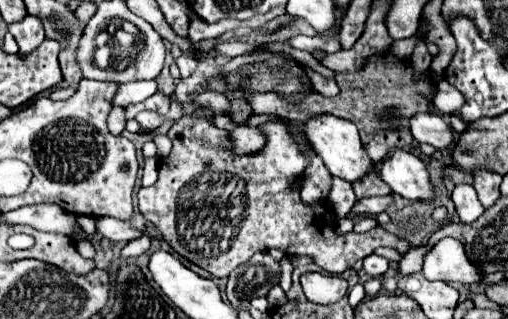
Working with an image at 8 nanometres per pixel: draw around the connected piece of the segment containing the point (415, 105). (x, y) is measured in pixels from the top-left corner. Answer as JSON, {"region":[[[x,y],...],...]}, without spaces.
{"region":[[[389,50],[371,54],[363,68],[357,72],[335,72],[335,80],[341,88],[335,98],[309,94],[301,104],[293,106],[287,102],[277,102],[275,94],[255,94],[251,98],[251,104],[259,114],[279,114],[287,120],[291,120],[291,114],[335,114],[337,118],[351,120],[357,124],[363,146],[369,152],[371,160],[379,164],[389,156],[393,148],[403,148],[413,142],[409,120],[419,112],[427,112],[437,92],[431,72],[423,72],[421,80],[415,78],[411,60],[399,60]]]}

